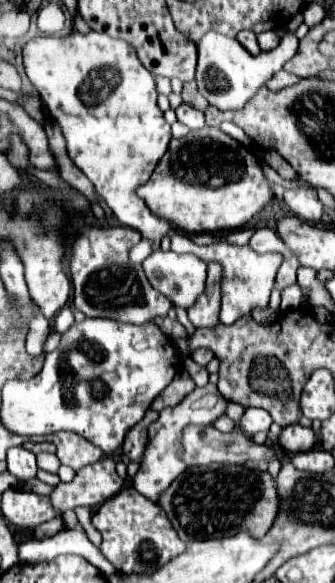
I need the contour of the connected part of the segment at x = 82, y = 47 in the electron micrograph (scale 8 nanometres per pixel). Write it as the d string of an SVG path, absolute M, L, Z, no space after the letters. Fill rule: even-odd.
M71 32L67 36L35 36L23 48L23 66L25 74L39 92L43 104L47 106L50 118L58 124L67 142L67 152L75 166L93 182L97 194L101 194L107 206L113 210L115 218L141 234L141 238L151 240L155 250L161 244L161 238L169 232L169 224L155 218L145 202L135 194L135 188L147 182L153 174L159 158L165 154L171 140L171 126L165 122L161 108L157 106L155 78L139 62L135 48L125 40L109 38L99 32Z

